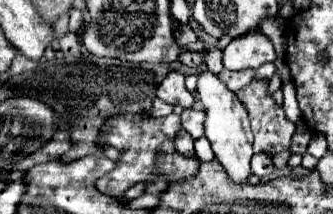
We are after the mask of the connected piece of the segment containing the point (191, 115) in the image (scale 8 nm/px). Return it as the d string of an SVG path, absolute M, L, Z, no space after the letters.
M186 108L182 112L182 128L186 128L192 138L202 138L204 136L204 112L196 108Z

